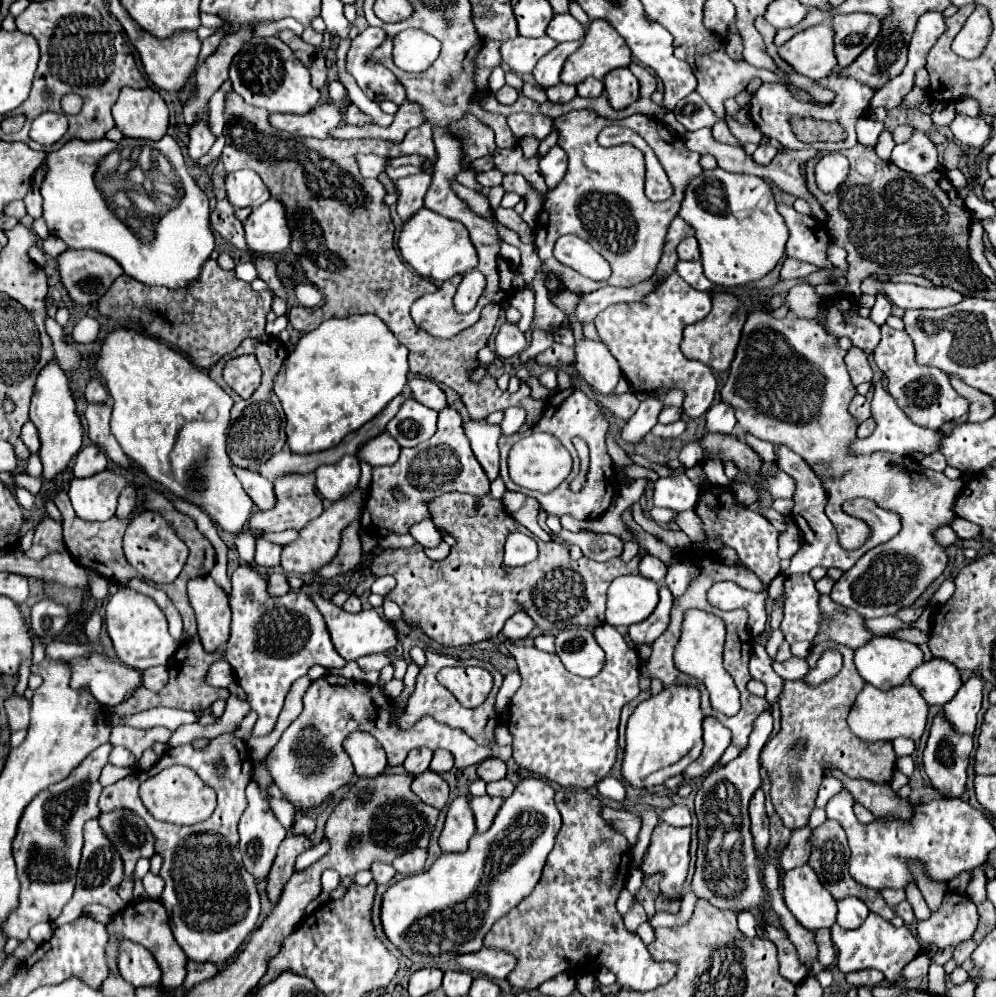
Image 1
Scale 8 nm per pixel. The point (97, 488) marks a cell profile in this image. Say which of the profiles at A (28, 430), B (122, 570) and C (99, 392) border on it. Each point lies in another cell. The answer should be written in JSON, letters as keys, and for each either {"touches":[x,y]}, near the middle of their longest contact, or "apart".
{"A":"apart","B":{"touches":[79,516]},"C":"apart"}

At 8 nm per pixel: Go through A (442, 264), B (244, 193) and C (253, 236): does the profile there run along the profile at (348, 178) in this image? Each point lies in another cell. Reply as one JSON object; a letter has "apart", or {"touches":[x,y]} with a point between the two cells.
{"A":{"touches":[415,270]},"B":{"touches":[257,175]},"C":{"touches":[285,219]}}

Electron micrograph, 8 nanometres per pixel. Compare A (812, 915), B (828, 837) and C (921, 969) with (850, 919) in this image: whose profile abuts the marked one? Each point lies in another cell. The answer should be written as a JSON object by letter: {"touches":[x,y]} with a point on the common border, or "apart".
{"A":{"touches":[836,911]},"B":{"touches":[858,898]},"C":"apart"}

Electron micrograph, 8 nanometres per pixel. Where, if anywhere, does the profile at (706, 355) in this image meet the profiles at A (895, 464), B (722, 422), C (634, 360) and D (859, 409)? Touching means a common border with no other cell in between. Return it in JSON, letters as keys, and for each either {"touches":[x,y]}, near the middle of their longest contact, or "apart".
{"A":{"touches":[738,341]},"B":"apart","C":{"touches":[682,335]},"D":"apart"}

